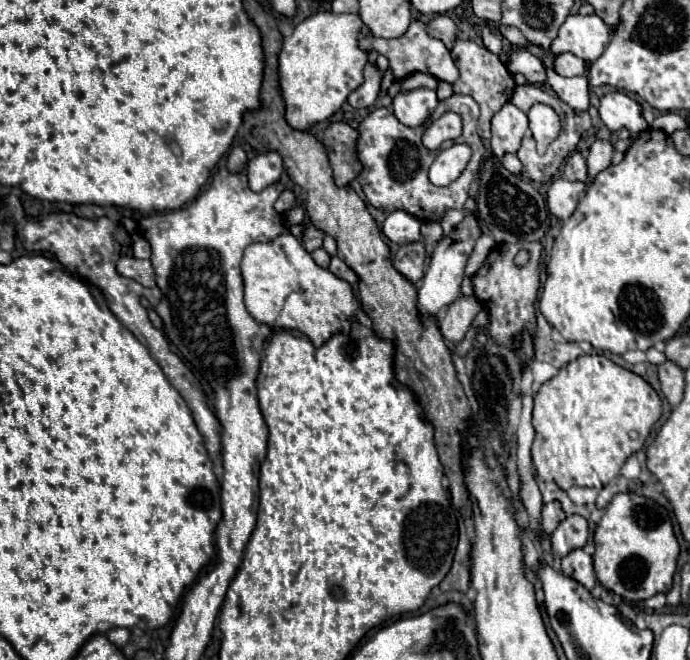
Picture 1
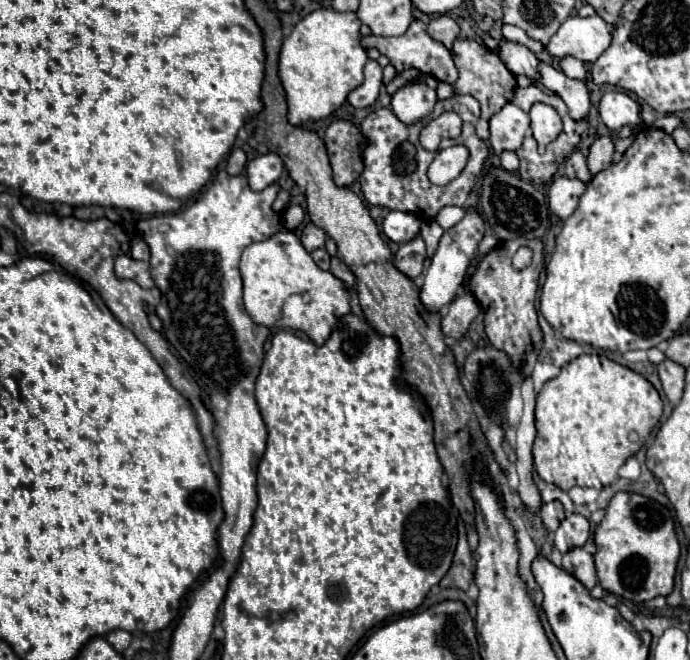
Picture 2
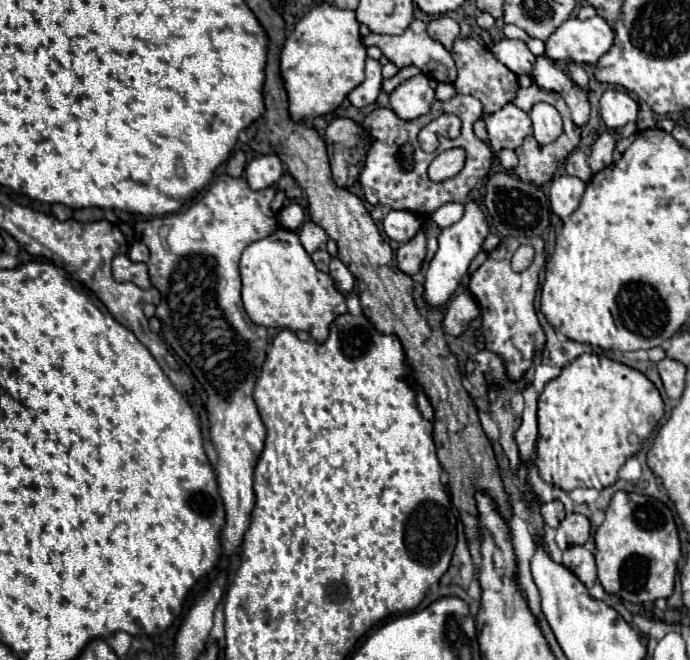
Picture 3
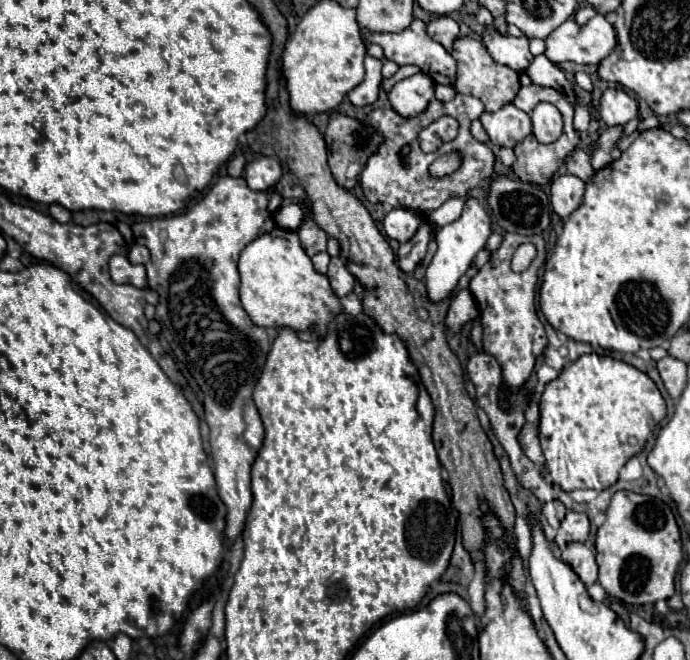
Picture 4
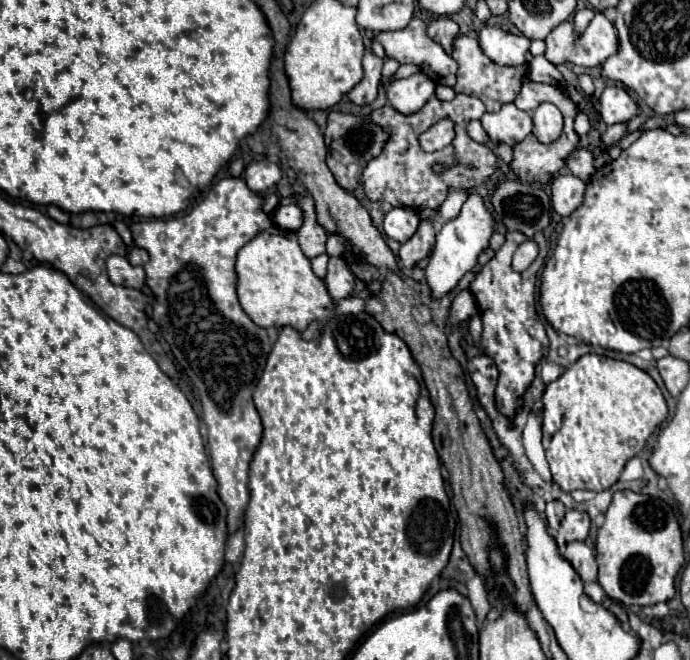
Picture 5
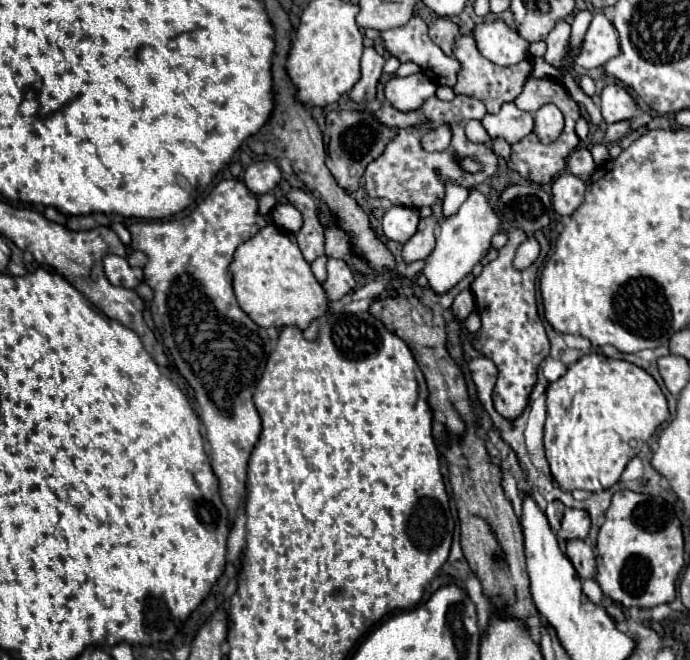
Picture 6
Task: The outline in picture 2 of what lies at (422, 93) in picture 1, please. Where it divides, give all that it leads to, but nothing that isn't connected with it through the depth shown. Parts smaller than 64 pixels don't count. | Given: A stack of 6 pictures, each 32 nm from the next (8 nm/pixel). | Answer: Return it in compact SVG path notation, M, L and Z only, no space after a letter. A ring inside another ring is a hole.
M422 80L408 82L392 94L392 112L396 112L396 116L400 116L404 124L412 124L412 120L428 116L436 100L436 92L428 88Z

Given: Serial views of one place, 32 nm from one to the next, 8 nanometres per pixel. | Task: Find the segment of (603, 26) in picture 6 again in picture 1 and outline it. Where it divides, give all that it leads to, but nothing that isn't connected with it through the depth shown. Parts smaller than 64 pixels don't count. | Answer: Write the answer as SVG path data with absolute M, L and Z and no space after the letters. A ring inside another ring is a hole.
M572 14L560 26L556 40L550 46L554 56L570 52L584 62L594 62L610 42L610 28L600 16L580 16Z

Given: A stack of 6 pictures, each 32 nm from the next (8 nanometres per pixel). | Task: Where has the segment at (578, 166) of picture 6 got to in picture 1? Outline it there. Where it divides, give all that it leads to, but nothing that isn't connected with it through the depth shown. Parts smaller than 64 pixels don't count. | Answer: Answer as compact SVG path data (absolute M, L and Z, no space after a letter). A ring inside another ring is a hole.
M572 152L566 160L564 166L564 178L566 180L580 180L580 182L588 182L588 170L586 170L586 160L582 158L580 152Z

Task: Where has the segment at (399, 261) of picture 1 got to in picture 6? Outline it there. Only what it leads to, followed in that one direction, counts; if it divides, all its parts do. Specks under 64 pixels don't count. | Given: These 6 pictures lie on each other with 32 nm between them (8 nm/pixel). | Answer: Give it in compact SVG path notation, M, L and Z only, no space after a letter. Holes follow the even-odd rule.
M438 200L432 206L432 214L428 218L422 218L418 224L418 232L408 240L408 244L404 244L402 250L402 258L404 262L414 262L414 260L424 260L432 248L434 248L434 230L436 224L442 220L442 202Z

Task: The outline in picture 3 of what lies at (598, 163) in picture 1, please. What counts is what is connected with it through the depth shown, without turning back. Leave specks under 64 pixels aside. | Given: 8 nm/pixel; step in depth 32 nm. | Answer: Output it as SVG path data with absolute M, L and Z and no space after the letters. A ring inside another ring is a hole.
M608 130L604 132L592 146L592 152L588 156L590 168L592 172L600 172L602 168L606 168L612 162L612 152L614 152L614 144L616 144L616 130Z

